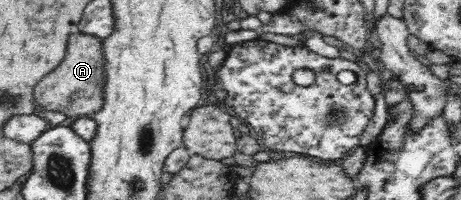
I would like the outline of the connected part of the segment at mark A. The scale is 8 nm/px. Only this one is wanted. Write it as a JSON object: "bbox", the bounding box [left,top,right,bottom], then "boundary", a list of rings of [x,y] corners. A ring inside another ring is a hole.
{"bbox":[33,35,103,117],"boundary":[[[72,35],[68,39],[66,57],[62,63],[48,73],[42,81],[38,81],[34,89],[33,101],[41,105],[46,111],[58,111],[68,117],[89,116],[101,108],[103,102],[103,65],[102,39],[88,37],[88,35]],[[84,99],[90,99],[90,105]]]}

